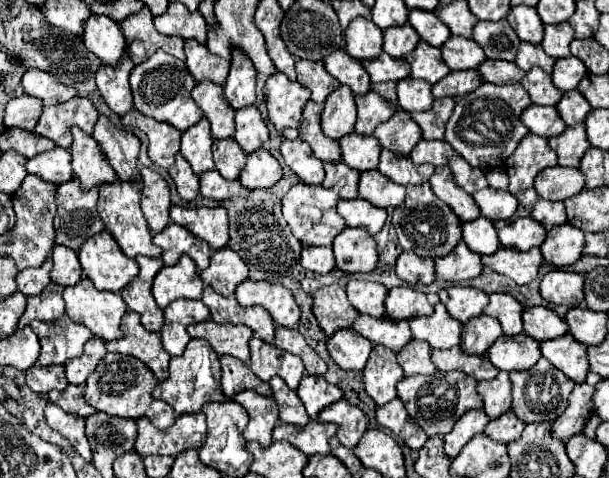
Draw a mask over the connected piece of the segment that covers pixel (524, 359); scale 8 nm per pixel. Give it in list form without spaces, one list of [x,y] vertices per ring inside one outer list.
[[[526,333],[514,337],[502,335],[488,349],[488,359],[500,371],[526,371],[540,359],[540,343]]]

